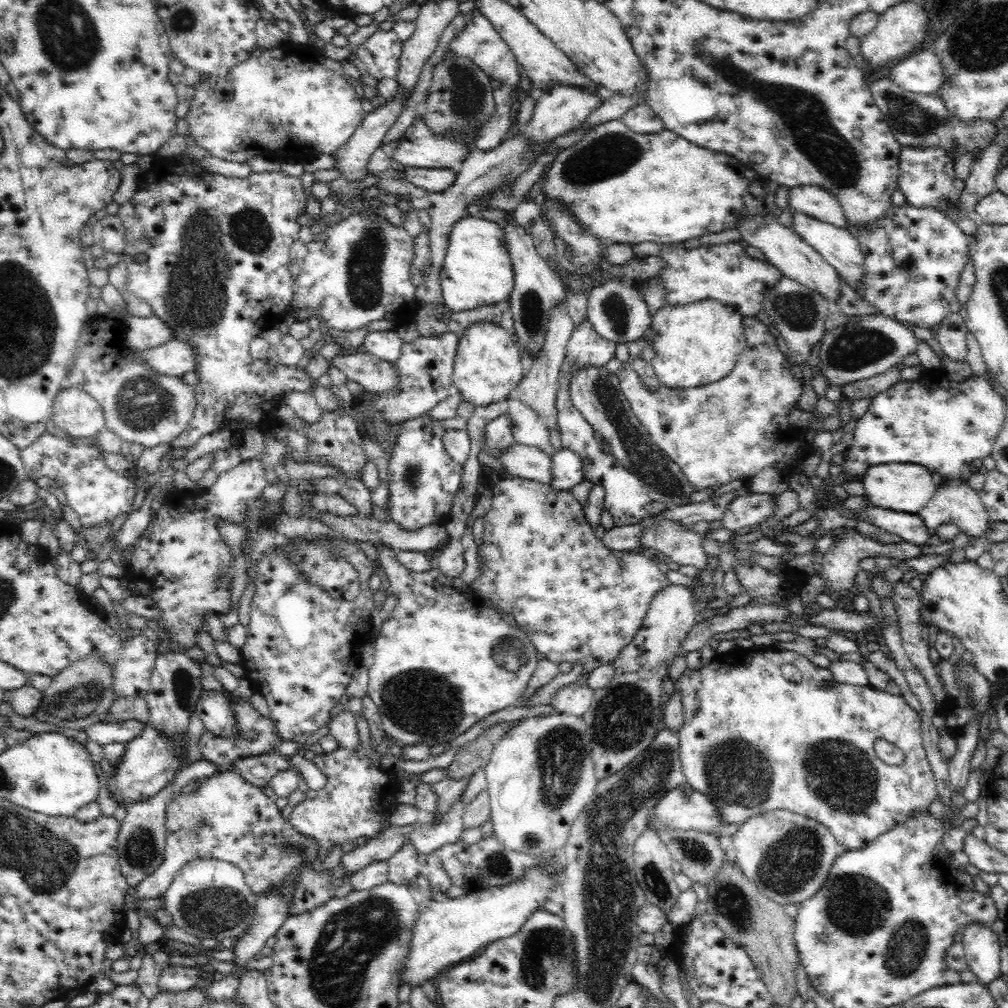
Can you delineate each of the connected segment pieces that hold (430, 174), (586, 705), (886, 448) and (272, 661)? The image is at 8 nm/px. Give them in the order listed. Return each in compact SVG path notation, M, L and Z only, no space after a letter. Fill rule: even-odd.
M396 166L402 172L404 180L408 181L412 186L422 189L428 193L444 193L448 190L454 180L456 180L456 172L448 167L446 168L405 168L405 166Z
M570 684L552 696L550 704L561 714L583 717L592 704L594 690L588 686L580 688Z
M940 368L925 371L917 380L901 380L874 396L868 412L856 420L854 446L845 452L841 482L848 482L848 478L862 479L870 466L904 462L914 462L929 470L936 470L944 482L958 479L966 481L974 472L972 462L981 461L991 454L992 444L1004 424L1004 415L1006 400L994 392L986 379L975 375L966 381L955 382L949 380Z
M320 536L314 540L320 549L337 556L338 561L349 564L359 576L361 589L356 598L343 601L332 598L320 585L306 581L300 565L286 557L285 548L276 543L262 553L255 563L256 579L254 595L250 600L250 622L246 625L246 642L241 652L241 663L252 688L261 694L270 709L270 720L282 740L302 744L310 741L310 734L329 722L329 712L340 702L345 690L352 682L352 674L358 668L362 646L369 642L372 631L371 612L375 608L373 592L375 581L372 573L373 561L368 559L358 544L336 536Z

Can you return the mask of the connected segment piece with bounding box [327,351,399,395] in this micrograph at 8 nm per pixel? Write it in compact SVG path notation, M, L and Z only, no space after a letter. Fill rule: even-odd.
M350 351L327 360L329 366L340 370L347 379L358 382L369 394L386 394L397 385L395 363L386 362L370 353Z

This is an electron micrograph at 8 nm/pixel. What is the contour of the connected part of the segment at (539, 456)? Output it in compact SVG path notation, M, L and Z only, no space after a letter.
M514 444L501 454L503 471L509 477L549 484L553 482L551 456L541 450Z

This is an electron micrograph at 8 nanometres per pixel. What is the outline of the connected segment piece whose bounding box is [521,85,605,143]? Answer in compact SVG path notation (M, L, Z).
M578 85L554 86L537 98L533 115L521 131L524 130L524 135L528 139L538 141L538 143L552 140L556 138L556 135L564 134L586 122L588 116L592 114L592 110L596 110L603 104L604 97L605 94L598 89L590 91L590 89L578 87Z

